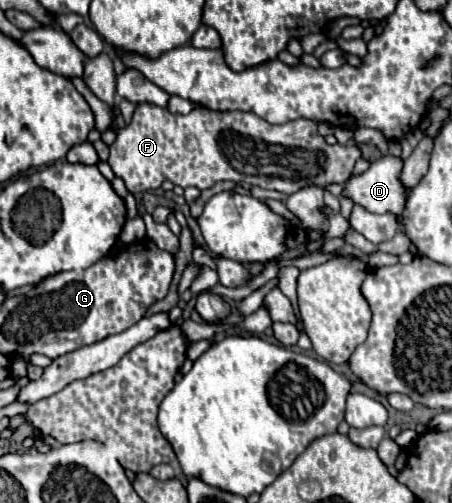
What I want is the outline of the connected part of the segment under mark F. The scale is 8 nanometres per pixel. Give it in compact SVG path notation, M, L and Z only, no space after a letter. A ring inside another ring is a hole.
M136 104L132 122L126 128L114 128L116 140L110 146L110 166L116 176L126 182L126 188L132 194L148 192L160 188L164 180L178 184L182 188L194 186L198 190L212 188L220 180L244 182L248 186L258 186L266 190L278 190L282 194L294 194L304 186L316 184L326 186L328 182L344 184L360 158L356 144L326 144L318 134L316 124L306 118L298 118L286 124L270 124L254 112L214 112L206 106L196 106L188 114L172 114L166 108L154 104Z

